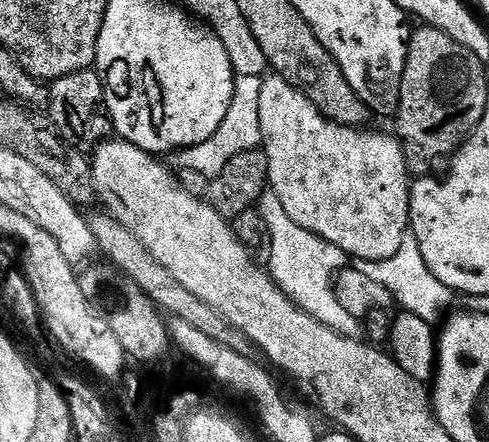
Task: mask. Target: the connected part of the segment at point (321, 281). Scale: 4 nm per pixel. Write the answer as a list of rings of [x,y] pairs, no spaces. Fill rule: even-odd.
[[[269,187],[262,194],[260,212],[269,232],[273,235],[273,251],[267,256],[266,261],[270,263],[268,272],[274,282],[306,314],[312,315],[316,320],[336,330],[344,337],[359,336],[361,322],[342,307],[334,289],[335,276],[349,266],[350,258],[305,255],[305,251],[310,251],[310,238],[314,234],[304,232],[294,226],[292,219],[289,219],[288,213],[284,210],[280,197]]]

